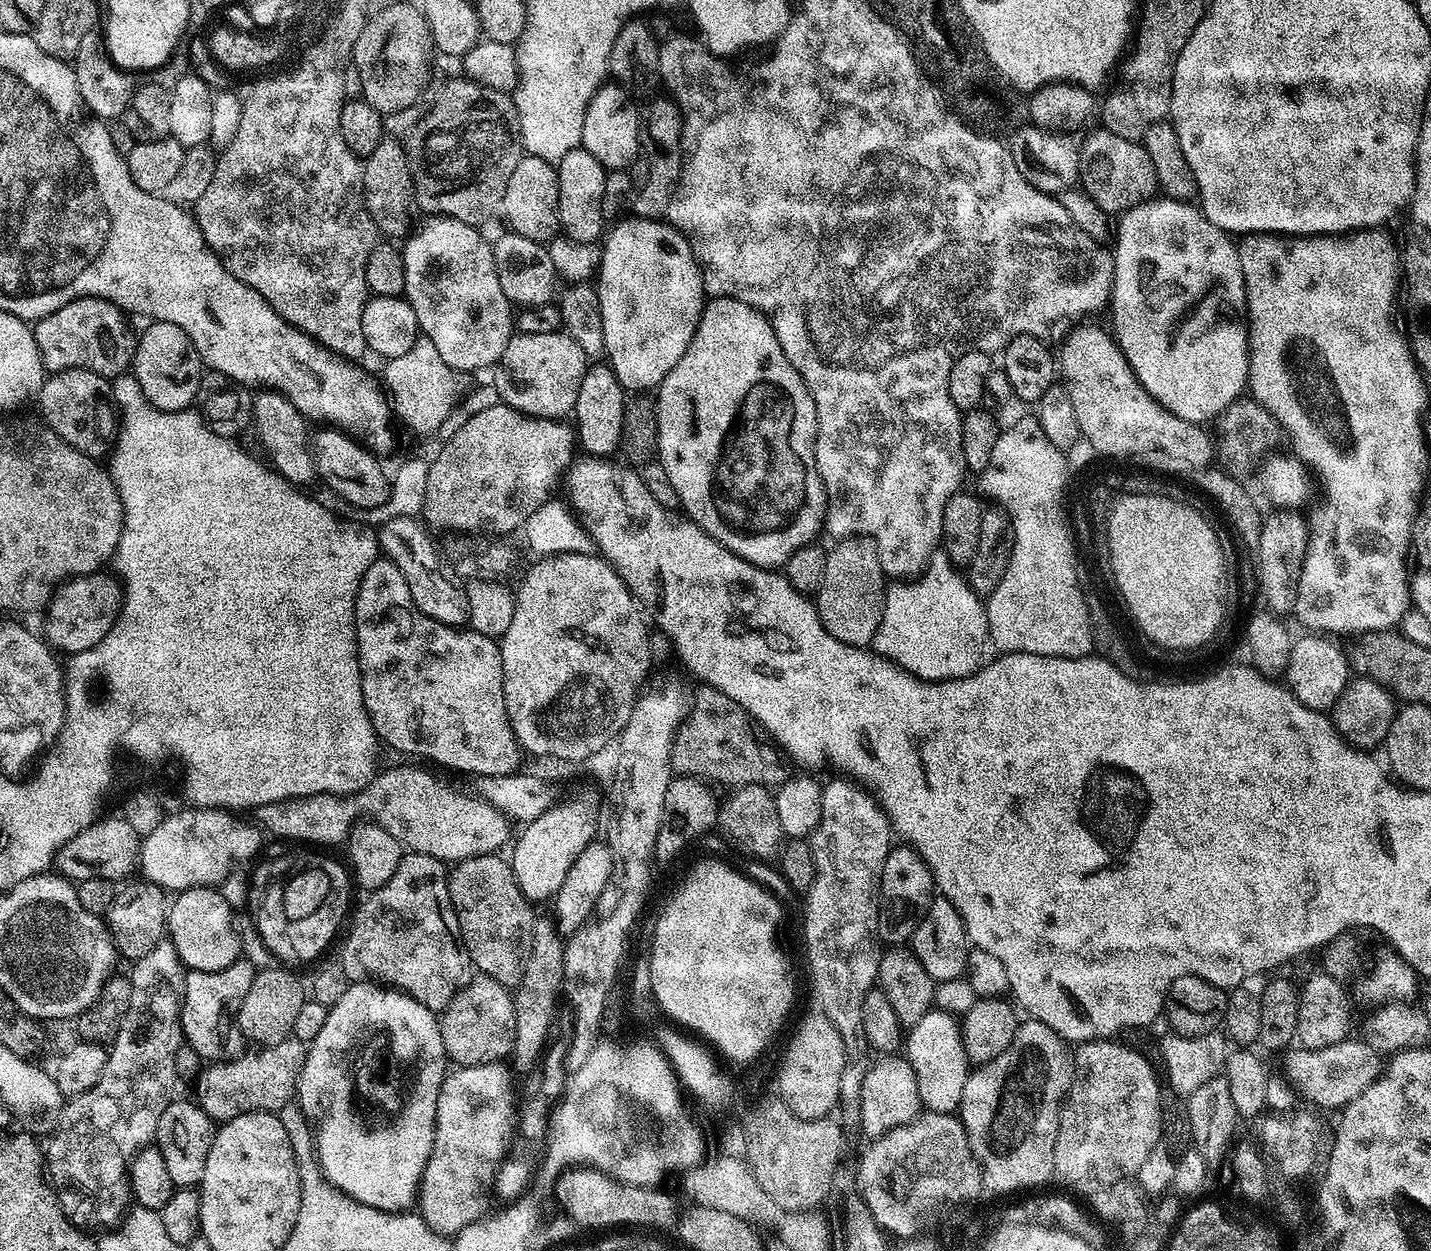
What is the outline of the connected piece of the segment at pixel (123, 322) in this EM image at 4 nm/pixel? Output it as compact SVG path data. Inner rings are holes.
M83 296L74 302L66 302L58 310L50 315L35 321L34 331L36 333L36 345L40 351L40 357L45 369L49 373L61 372L67 368L89 368L92 372L105 378L115 378L129 371L133 363L134 332L128 325L129 317L121 312L115 304L102 298Z

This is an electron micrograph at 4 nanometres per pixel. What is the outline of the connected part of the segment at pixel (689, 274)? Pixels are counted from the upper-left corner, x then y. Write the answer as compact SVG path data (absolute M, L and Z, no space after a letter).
M627 219L616 222L621 224L613 228L611 225L603 241L598 269L600 284L597 283L595 289L602 310L607 363L623 388L636 394L641 390L659 389L666 374L678 366L678 358L686 354L686 346L690 346L690 338L694 338L694 330L706 303L706 293L700 263L694 258L692 245L681 232L663 219Z

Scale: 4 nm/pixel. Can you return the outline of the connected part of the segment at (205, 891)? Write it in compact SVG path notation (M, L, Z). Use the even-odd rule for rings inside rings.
M215 887L187 888L171 901L168 931L185 969L193 972L217 972L233 964L241 955L236 936L234 911Z

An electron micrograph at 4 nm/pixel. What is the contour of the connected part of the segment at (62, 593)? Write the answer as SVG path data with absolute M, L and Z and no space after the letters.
M101 570L88 576L73 576L53 592L43 613L42 636L57 653L71 654L90 650L90 646L102 642L102 638L106 638L114 626L120 613L122 586L115 575L107 576L106 573L107 571Z

